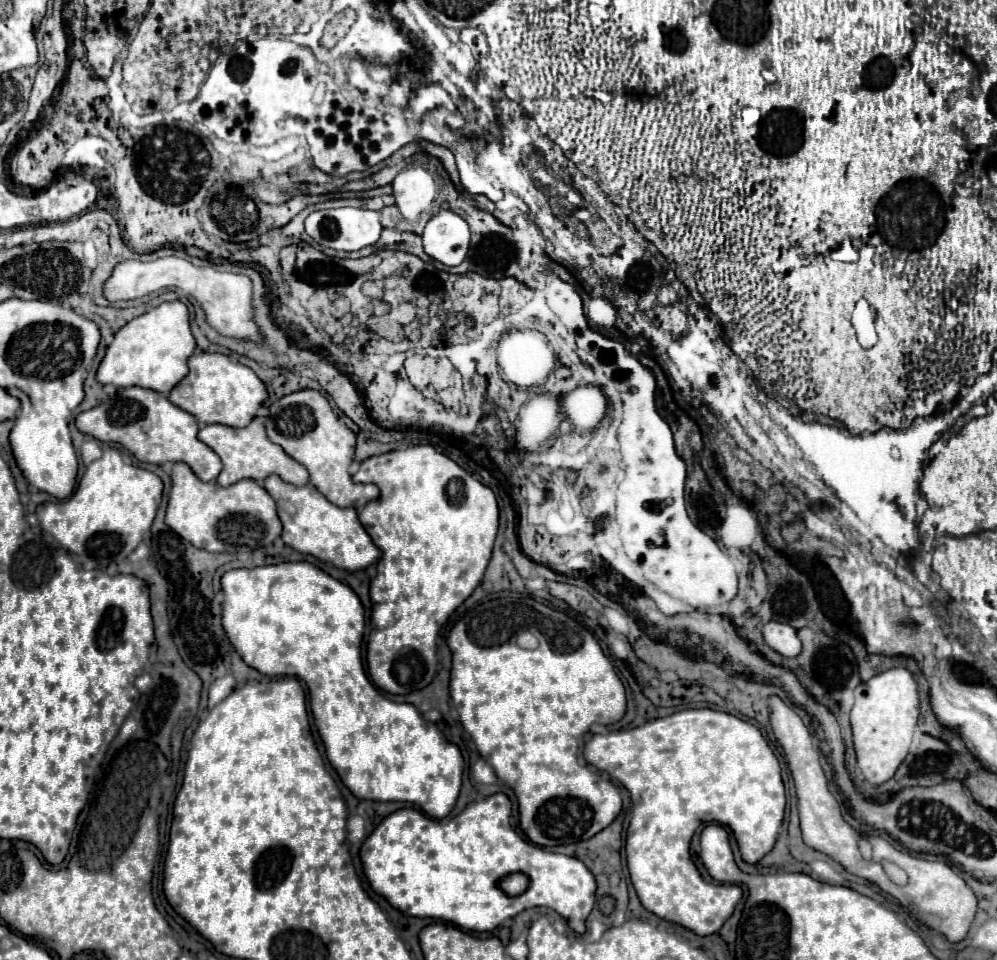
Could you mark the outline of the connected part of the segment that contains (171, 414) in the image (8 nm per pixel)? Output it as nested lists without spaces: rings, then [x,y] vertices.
[[[124,388],[112,400],[78,414],[76,426],[80,432],[94,436],[104,442],[118,442],[128,448],[140,462],[146,464],[166,464],[166,462],[186,462],[194,474],[212,482],[222,472],[222,462],[218,454],[198,440],[198,422],[192,414],[174,406],[166,396],[148,388]]]

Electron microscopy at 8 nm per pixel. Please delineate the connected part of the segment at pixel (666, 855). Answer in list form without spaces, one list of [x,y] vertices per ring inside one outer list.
[[[700,708],[700,709],[685,709],[674,712],[666,718],[656,718],[656,720],[650,720],[646,722],[644,726],[638,726],[638,728],[610,730],[608,734],[594,734],[590,742],[586,742],[584,746],[584,758],[594,764],[598,770],[602,772],[608,772],[610,776],[614,776],[616,780],[620,780],[630,796],[632,796],[632,802],[634,802],[634,808],[632,808],[632,820],[630,820],[630,826],[628,826],[628,834],[626,834],[626,858],[628,858],[628,870],[630,870],[630,878],[632,878],[632,884],[638,892],[638,898],[642,902],[642,906],[650,912],[654,912],[656,916],[668,920],[668,922],[676,922],[696,934],[714,934],[718,932],[724,922],[732,916],[736,904],[740,902],[742,898],[742,888],[736,886],[736,884],[708,884],[704,882],[704,878],[700,876],[698,868],[694,866],[692,858],[690,858],[690,840],[694,836],[694,832],[698,830],[698,826],[702,824],[724,824],[724,826],[730,826],[730,830],[734,832],[736,840],[738,840],[738,846],[740,846],[740,852],[742,852],[742,858],[744,862],[758,862],[762,860],[776,844],[776,838],[778,838],[778,830],[782,826],[782,820],[784,820],[784,810],[786,810],[786,792],[784,792],[784,782],[782,782],[782,776],[780,776],[780,764],[774,756],[774,752],[770,750],[770,746],[766,744],[766,740],[762,738],[762,732],[742,720],[742,718],[736,718],[732,714],[726,714],[726,712],[718,712],[718,710],[712,708]]]

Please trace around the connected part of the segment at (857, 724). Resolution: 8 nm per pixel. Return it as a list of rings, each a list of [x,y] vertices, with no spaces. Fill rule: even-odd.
[[[890,668],[882,674],[876,674],[868,682],[862,682],[854,690],[856,704],[852,708],[852,732],[858,766],[864,778],[880,786],[894,776],[902,760],[910,750],[910,742],[918,722],[918,688],[912,674],[906,668]]]

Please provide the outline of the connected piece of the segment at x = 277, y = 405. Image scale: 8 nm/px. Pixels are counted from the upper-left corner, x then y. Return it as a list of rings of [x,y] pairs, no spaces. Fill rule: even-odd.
[[[300,390],[288,394],[270,406],[266,418],[268,438],[282,446],[288,456],[308,468],[310,482],[336,506],[364,508],[370,500],[378,498],[378,486],[356,484],[350,476],[350,464],[354,460],[356,432],[352,432],[330,408],[328,400],[316,390]]]

